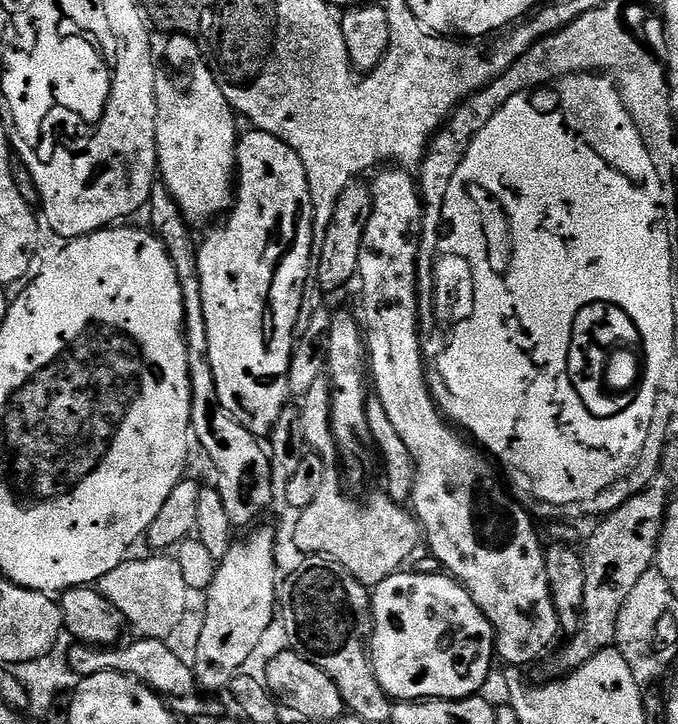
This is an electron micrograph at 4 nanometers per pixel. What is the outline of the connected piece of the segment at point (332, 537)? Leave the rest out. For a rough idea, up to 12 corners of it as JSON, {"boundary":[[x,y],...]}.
{"boundary":[[329,471],[301,511],[301,555],[375,588],[417,553],[415,515]]}

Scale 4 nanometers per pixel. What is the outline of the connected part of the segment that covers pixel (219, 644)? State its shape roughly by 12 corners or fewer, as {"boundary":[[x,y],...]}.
{"boundary":[[276,540],[219,561],[192,666],[205,693],[241,675],[278,608]]}

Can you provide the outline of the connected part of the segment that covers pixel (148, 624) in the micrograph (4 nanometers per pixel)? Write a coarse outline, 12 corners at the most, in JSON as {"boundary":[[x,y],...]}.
{"boundary":[[129,558],[98,582],[135,635],[165,641],[190,607],[178,562]]}

